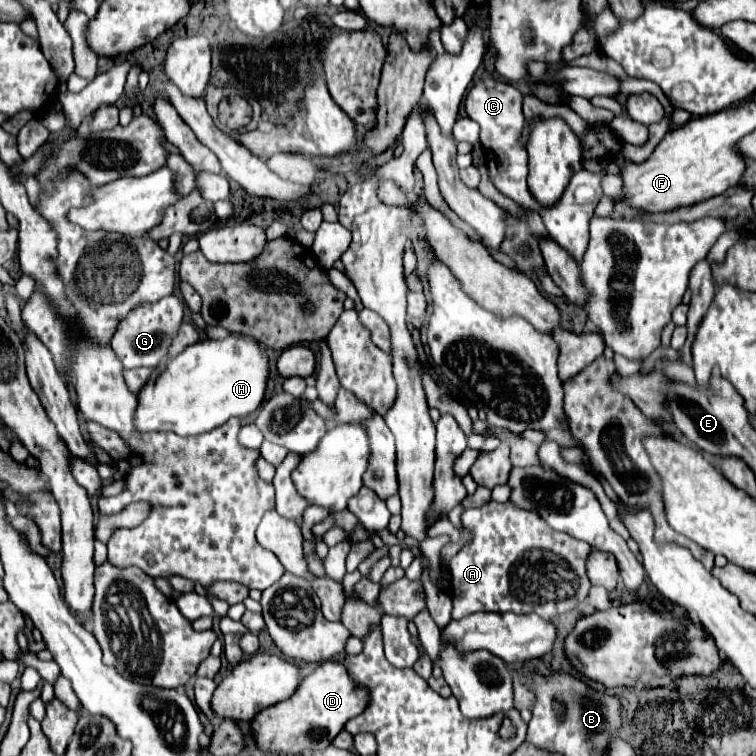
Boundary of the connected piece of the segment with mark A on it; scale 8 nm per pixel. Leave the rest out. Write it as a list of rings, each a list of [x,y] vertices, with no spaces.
[[[489,499],[485,505],[481,507],[469,507],[469,509],[463,509],[461,513],[461,523],[463,527],[467,527],[471,533],[473,533],[473,541],[461,549],[455,557],[451,557],[447,569],[449,569],[449,593],[451,593],[451,599],[453,599],[453,619],[463,619],[467,615],[473,615],[473,613],[479,613],[479,611],[497,611],[497,613],[507,613],[507,611],[513,611],[513,613],[537,613],[541,615],[543,619],[549,619],[553,621],[559,613],[563,611],[569,611],[573,609],[575,605],[579,605],[587,593],[589,593],[589,579],[587,579],[587,573],[585,573],[585,559],[591,551],[591,547],[583,541],[577,541],[565,533],[559,533],[559,531],[553,531],[551,527],[545,527],[545,523],[541,523],[541,519],[537,519],[537,515],[529,515],[529,511],[517,511],[517,507],[513,507],[511,503],[497,503],[493,499]]]

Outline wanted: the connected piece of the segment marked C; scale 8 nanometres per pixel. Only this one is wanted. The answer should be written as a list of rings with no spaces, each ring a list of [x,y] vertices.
[[[479,81],[473,85],[473,89],[467,93],[467,115],[481,125],[481,145],[487,159],[487,169],[493,185],[509,199],[517,201],[523,207],[533,207],[533,199],[529,199],[527,189],[527,151],[519,143],[521,127],[525,123],[523,111],[521,111],[521,91],[515,87],[501,83],[501,81]]]

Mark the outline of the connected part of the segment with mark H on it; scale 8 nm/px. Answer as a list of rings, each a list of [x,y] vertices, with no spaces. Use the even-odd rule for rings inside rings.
[[[227,335],[221,341],[201,339],[169,361],[163,371],[155,371],[153,383],[139,395],[137,431],[173,431],[189,437],[209,433],[229,417],[243,417],[259,409],[269,381],[269,355],[253,337]]]

